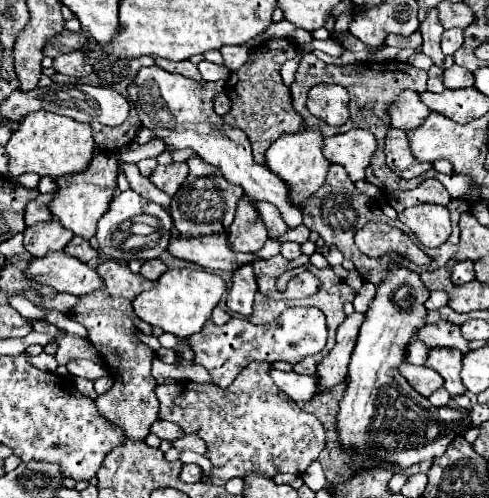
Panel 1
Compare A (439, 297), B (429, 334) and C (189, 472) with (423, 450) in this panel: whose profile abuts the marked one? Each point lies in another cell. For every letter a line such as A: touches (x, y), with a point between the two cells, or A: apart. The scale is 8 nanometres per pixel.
A: touches (425, 301)
B: touches (419, 329)
C: apart

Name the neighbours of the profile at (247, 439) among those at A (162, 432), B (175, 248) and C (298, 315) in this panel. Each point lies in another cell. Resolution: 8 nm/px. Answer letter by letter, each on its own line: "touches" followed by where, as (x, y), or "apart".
A: touches (173, 423)
B: apart
C: touches (239, 373)

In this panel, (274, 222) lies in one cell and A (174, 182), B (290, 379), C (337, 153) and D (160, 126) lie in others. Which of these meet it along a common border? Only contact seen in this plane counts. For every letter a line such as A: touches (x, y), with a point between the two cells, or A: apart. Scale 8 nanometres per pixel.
A: apart
B: apart
C: apart
D: touches (275, 207)

